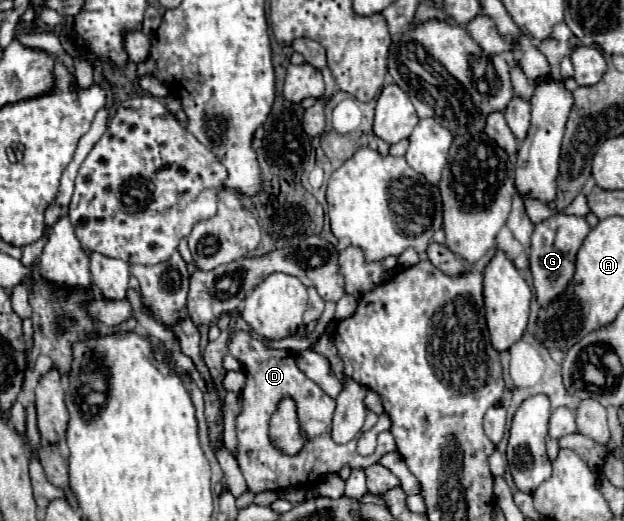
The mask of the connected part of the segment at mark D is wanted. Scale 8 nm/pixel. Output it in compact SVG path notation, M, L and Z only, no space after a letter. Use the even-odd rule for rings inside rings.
M238 331L230 345L228 345L230 355L234 355L244 371L246 371L246 387L242 389L242 409L240 415L236 417L236 433L238 433L238 465L240 471L248 483L248 489L254 493L260 491L280 491L286 489L288 485L298 485L298 487L310 487L316 481L320 481L326 473L336 473L344 465L350 465L352 469L360 467L366 469L374 463L380 461L382 455L396 451L396 443L390 431L382 431L378 435L378 445L376 451L368 457L362 457L356 453L356 443L358 437L354 437L346 445L338 445L330 437L330 425L332 425L332 413L334 413L334 399L328 397L314 381L310 381L296 365L296 357L290 351L278 351L266 347L264 341L254 339L246 331ZM284 397L294 397L298 403L298 417L302 423L302 431L306 435L306 445L304 449L294 455L282 455L278 453L268 439L268 423L272 413L276 411L276 405Z

